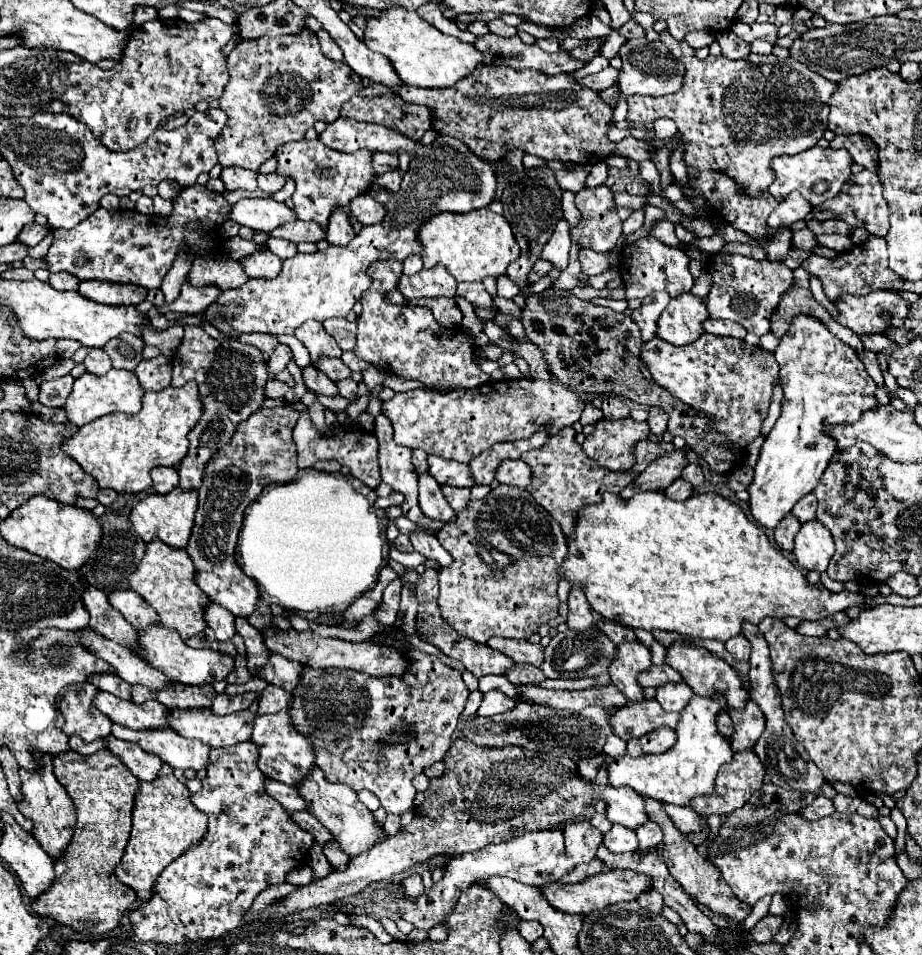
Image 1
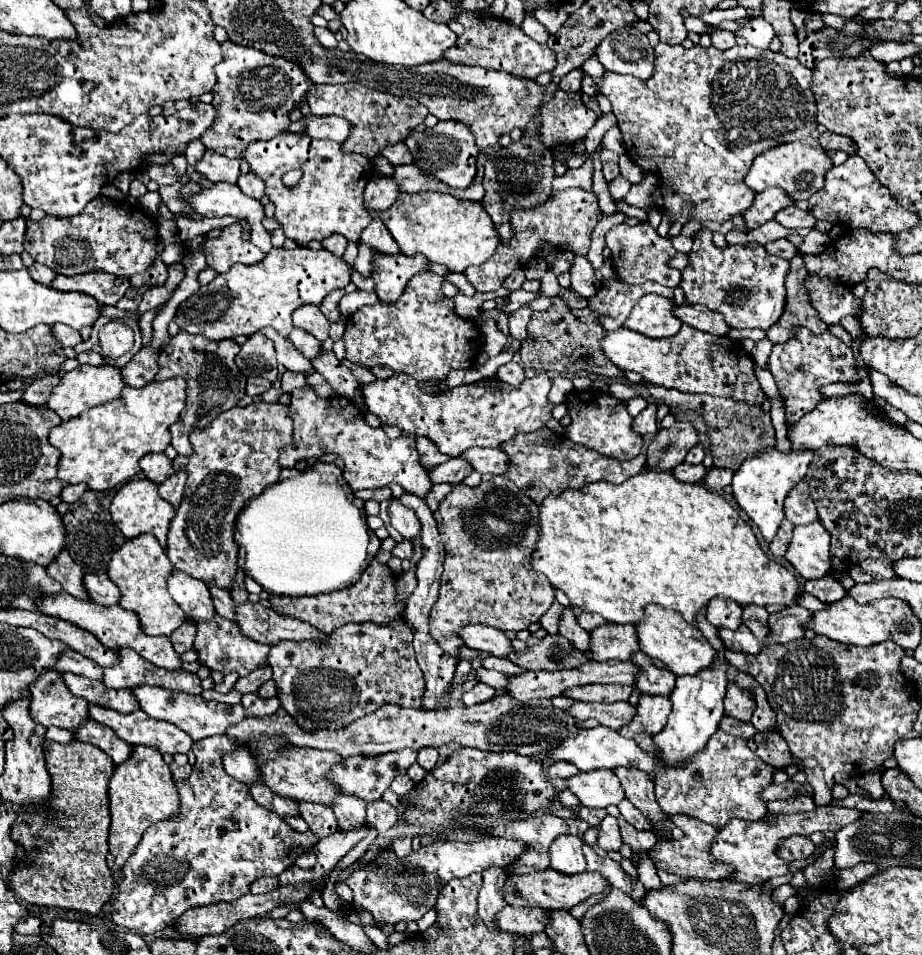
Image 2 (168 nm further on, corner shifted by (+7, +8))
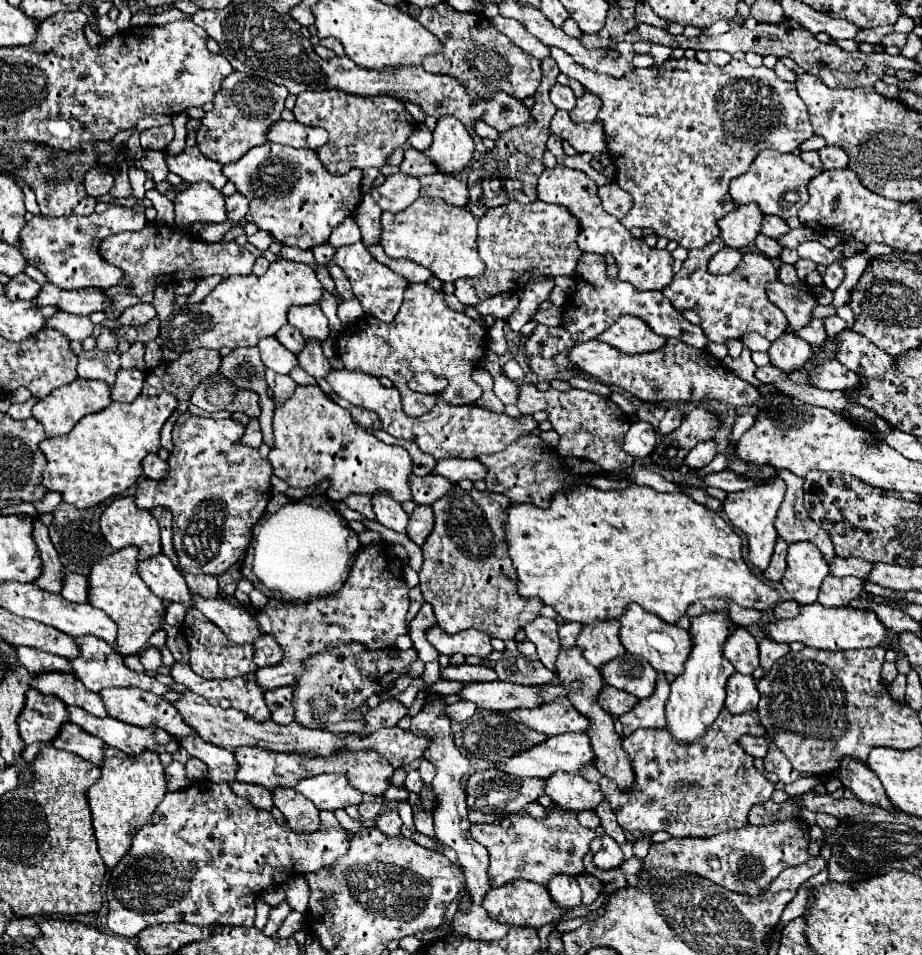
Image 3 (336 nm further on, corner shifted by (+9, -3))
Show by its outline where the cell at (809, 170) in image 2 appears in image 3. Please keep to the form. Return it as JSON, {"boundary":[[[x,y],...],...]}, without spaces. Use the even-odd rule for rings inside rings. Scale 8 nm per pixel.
{"boundary":[[[768,149],[760,151],[752,167],[730,183],[730,195],[738,205],[758,203],[766,215],[780,215],[782,219],[790,219],[798,215],[798,209],[802,205],[808,203],[808,183],[818,173],[820,169],[804,163],[802,157],[794,153],[778,153]]]}

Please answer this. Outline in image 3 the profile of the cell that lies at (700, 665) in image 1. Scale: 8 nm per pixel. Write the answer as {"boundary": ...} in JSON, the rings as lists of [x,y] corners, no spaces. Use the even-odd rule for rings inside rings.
{"boundary":[[[634,603],[632,607],[628,607],[628,611],[624,611],[624,615],[620,617],[620,623],[622,623],[620,639],[628,653],[646,659],[658,673],[670,673],[674,677],[682,675],[684,663],[688,661],[692,651],[692,635],[686,629],[668,625],[660,617],[650,615],[640,605],[634,605]]]}

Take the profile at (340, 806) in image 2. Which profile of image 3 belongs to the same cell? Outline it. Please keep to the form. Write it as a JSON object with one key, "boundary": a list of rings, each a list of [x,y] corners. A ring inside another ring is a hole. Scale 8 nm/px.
{"boundary":[[[208,779],[194,781],[182,791],[166,793],[154,811],[152,823],[144,825],[132,841],[132,851],[114,867],[108,881],[108,927],[124,939],[138,939],[140,933],[158,923],[192,923],[192,925],[254,925],[256,897],[272,883],[280,885],[290,875],[304,875],[332,865],[350,849],[350,835],[332,811],[320,813],[320,831],[312,835],[294,833],[288,825],[280,827],[270,811],[252,807],[240,799],[228,785],[216,785]]]}

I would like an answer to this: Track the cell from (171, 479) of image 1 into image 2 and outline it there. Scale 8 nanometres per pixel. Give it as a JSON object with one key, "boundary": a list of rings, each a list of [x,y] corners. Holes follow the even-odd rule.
{"boundary":[[[146,454],[142,460],[140,460],[140,468],[142,472],[146,474],[146,478],[154,484],[160,484],[164,482],[168,476],[174,474],[172,470],[172,460],[166,456],[166,454]]]}

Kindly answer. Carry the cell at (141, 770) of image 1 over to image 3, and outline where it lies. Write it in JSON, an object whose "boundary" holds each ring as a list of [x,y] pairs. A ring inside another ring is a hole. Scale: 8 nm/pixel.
{"boundary":[[[66,723],[62,729],[60,729],[60,735],[56,741],[52,741],[56,749],[62,749],[62,751],[70,751],[70,753],[76,753],[84,759],[88,759],[90,763],[102,767],[104,763],[104,753],[106,753],[106,745],[96,739],[94,735],[88,735],[86,731],[82,731],[78,725],[74,723]]]}

